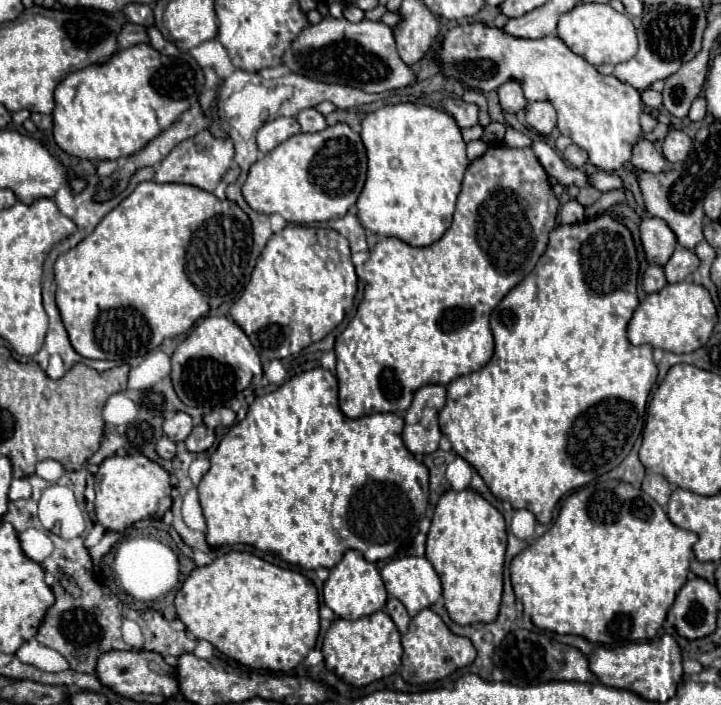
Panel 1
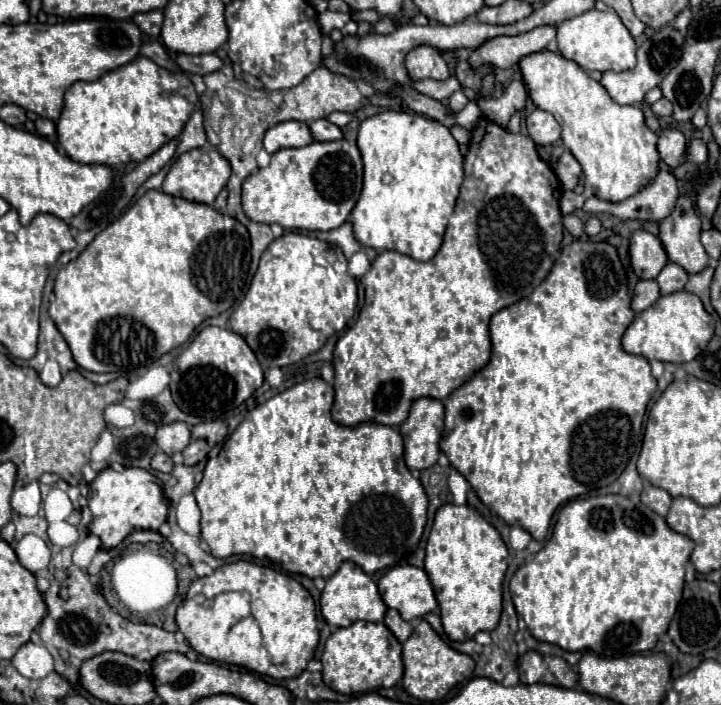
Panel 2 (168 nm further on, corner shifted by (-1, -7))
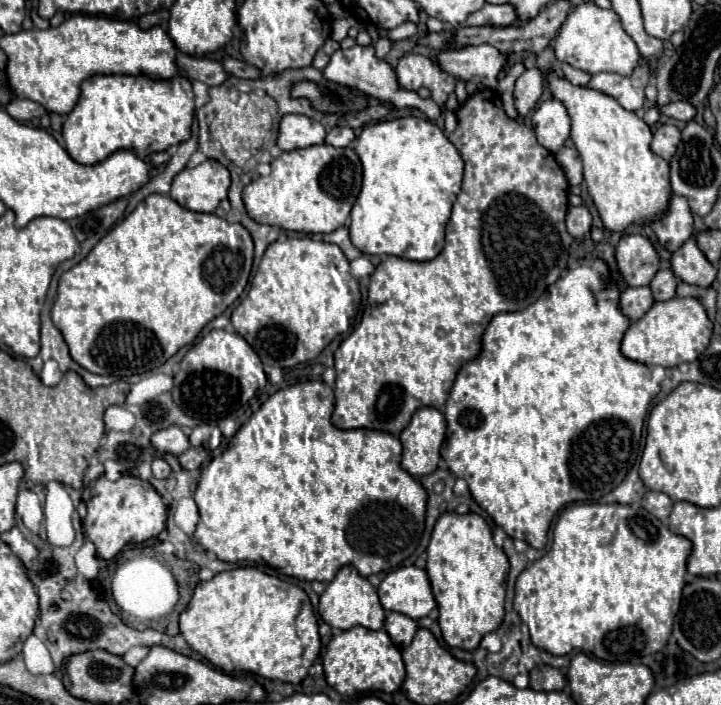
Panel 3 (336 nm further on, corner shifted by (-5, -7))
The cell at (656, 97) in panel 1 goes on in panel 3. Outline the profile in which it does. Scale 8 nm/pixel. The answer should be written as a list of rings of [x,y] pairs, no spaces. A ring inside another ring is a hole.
[[[670,102],[670,104],[660,106],[660,114],[682,120],[682,122],[688,122],[696,116],[696,108],[690,106],[690,104],[684,104],[684,102]]]

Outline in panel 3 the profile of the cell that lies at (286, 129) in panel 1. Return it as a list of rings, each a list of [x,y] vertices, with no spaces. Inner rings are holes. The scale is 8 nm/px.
[[[288,114],[280,120],[276,146],[280,150],[308,148],[314,144],[322,144],[324,136],[326,136],[324,126],[318,120],[300,114]]]

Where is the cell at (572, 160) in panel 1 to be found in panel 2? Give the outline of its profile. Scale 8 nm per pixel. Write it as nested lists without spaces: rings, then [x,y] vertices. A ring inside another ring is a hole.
[[[564,150],[564,154],[560,156],[560,160],[558,160],[558,164],[556,164],[556,174],[558,174],[564,190],[574,190],[574,186],[576,186],[578,180],[580,180],[582,168],[580,168],[578,160],[572,156],[572,152]]]

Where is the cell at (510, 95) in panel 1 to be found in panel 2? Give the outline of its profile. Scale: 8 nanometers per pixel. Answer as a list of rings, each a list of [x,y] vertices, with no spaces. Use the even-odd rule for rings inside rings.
[[[514,80],[514,82],[510,82],[510,86],[504,90],[504,94],[502,94],[500,98],[480,100],[478,106],[480,106],[482,114],[484,114],[488,120],[492,120],[492,122],[500,124],[502,128],[506,128],[510,116],[512,116],[514,112],[518,112],[518,110],[524,110],[526,98],[528,98],[528,96],[526,96],[524,84],[522,84],[520,80]]]

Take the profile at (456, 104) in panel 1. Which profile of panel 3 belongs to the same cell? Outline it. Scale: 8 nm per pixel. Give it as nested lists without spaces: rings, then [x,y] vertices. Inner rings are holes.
[[[372,24],[372,28],[368,28],[368,34],[372,36],[372,44],[370,46],[354,46],[354,48],[348,48],[348,50],[336,50],[332,54],[328,66],[324,68],[324,78],[330,80],[330,82],[336,82],[336,84],[342,84],[342,86],[360,90],[360,92],[364,92],[370,98],[376,98],[376,100],[382,100],[382,102],[392,104],[394,108],[416,108],[416,110],[424,112],[430,120],[439,118],[441,109],[432,98],[426,98],[424,100],[424,98],[418,96],[418,92],[400,88],[398,76],[396,76],[394,68],[388,62],[376,58],[374,44],[378,40],[378,28],[374,28],[374,24]]]

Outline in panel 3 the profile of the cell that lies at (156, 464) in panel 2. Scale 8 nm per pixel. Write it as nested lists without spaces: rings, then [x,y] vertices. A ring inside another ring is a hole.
[[[154,458],[154,462],[152,462],[154,478],[168,478],[170,472],[172,472],[172,468],[170,468],[170,464],[164,458]]]

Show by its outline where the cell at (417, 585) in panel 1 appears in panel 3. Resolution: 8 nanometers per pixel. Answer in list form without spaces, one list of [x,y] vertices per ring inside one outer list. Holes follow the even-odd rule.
[[[402,566],[392,570],[378,586],[378,596],[384,610],[394,610],[420,620],[436,608],[426,570]]]

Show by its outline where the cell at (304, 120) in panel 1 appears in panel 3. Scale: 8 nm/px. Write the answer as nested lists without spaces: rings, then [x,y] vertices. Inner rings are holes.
[[[332,128],[328,134],[326,134],[326,144],[332,144],[336,148],[344,148],[348,146],[350,142],[354,140],[354,130],[352,128]]]

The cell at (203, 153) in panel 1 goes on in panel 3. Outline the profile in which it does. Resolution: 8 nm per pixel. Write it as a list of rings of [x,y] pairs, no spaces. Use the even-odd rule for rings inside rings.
[[[206,160],[196,168],[184,168],[172,182],[170,196],[194,212],[214,212],[227,198],[230,172],[216,160]]]

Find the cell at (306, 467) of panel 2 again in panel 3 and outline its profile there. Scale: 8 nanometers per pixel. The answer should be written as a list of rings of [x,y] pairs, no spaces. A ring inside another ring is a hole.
[[[312,380],[304,384],[294,384],[288,388],[278,390],[274,396],[270,396],[258,412],[250,416],[250,420],[234,434],[230,446],[216,456],[200,476],[200,484],[194,492],[194,500],[200,508],[200,522],[196,526],[194,536],[202,544],[204,550],[216,554],[224,562],[266,562],[278,570],[284,570],[286,576],[294,576],[298,580],[320,580],[320,582],[330,582],[340,566],[356,566],[356,570],[362,576],[386,572],[398,568],[418,546],[422,532],[424,532],[424,514],[426,514],[426,490],[424,486],[414,480],[400,464],[402,458],[402,444],[394,434],[380,432],[380,430],[340,430],[332,424],[332,410],[334,410],[334,390],[324,384],[322,380]]]

